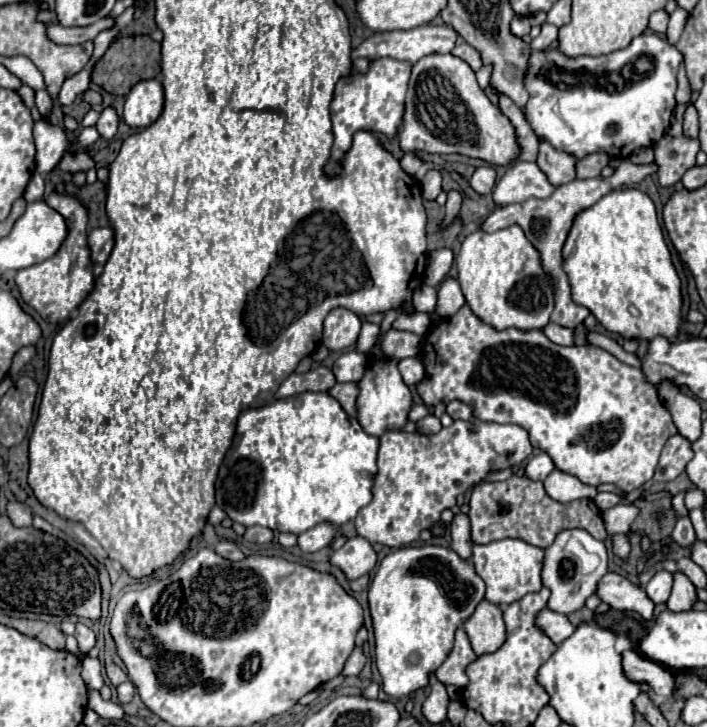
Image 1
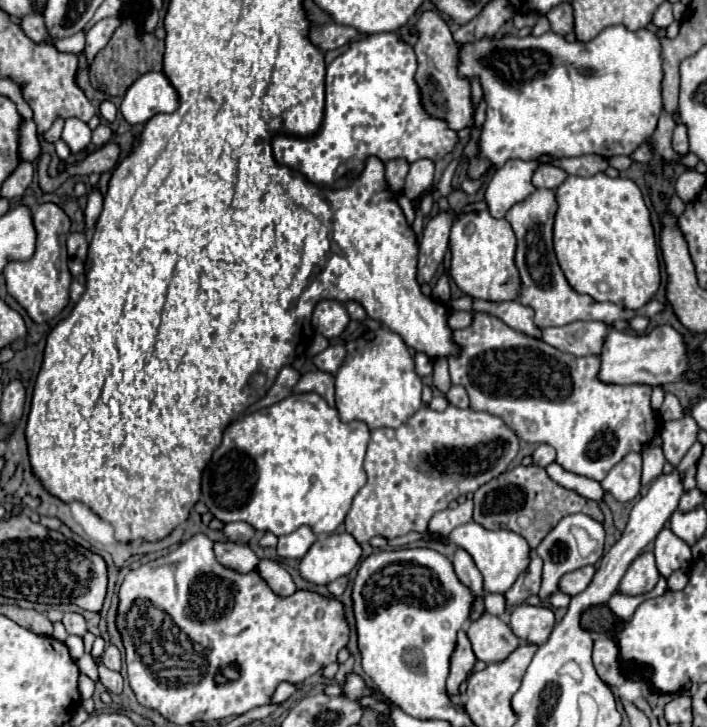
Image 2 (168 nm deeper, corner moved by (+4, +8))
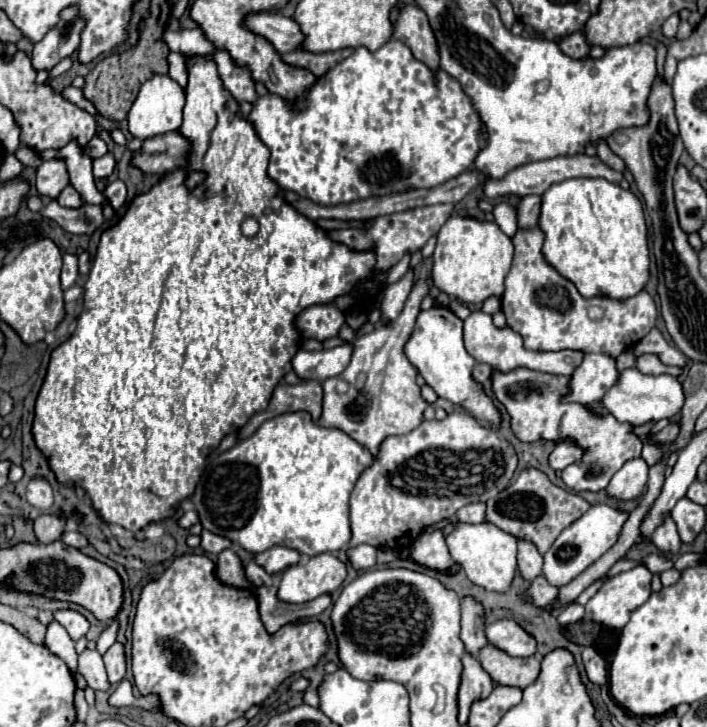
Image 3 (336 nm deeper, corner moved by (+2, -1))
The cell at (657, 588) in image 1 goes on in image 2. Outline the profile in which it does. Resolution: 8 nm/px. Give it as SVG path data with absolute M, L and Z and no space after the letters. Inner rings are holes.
M641 553L631 567L627 569L625 577L619 583L619 593L623 595L645 595L649 593L659 579L659 571L655 565L653 553Z

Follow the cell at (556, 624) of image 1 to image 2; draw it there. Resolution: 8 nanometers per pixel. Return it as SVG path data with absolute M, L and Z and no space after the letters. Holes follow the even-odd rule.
M519 605L509 615L509 627L521 641L543 645L555 627L555 615L543 605Z

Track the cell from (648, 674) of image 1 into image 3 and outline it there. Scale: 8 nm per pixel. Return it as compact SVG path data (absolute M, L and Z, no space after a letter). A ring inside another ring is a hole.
M583 648L583 664L593 684L599 684L599 686L607 684L607 664L605 664L605 658L595 648Z

